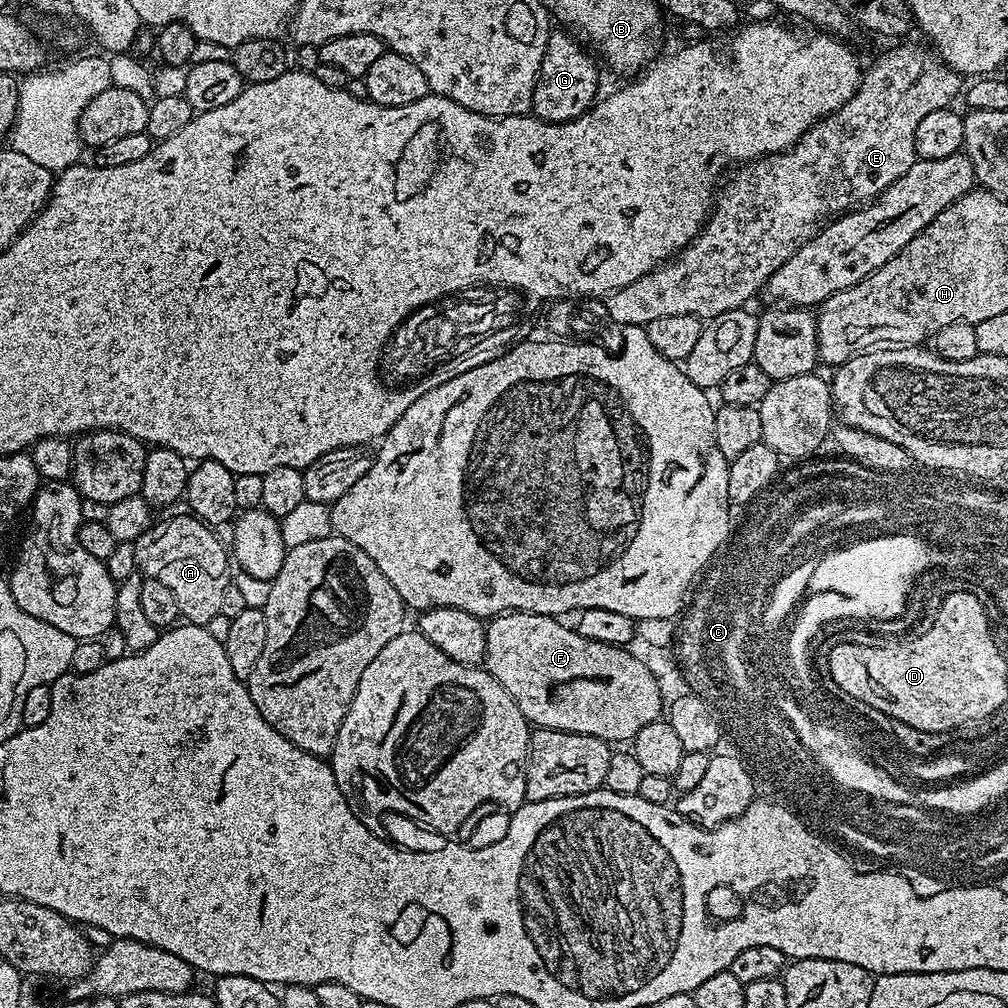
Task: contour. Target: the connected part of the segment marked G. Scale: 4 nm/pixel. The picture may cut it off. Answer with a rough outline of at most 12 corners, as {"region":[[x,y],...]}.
{"region":[[564,30],[549,35],[531,115],[561,124],[600,88],[597,57]]}

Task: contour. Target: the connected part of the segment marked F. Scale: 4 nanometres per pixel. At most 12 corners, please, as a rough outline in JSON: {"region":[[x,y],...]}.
{"region":[[557,617],[486,624],[483,667],[536,728],[631,742],[661,719],[628,648]]}

